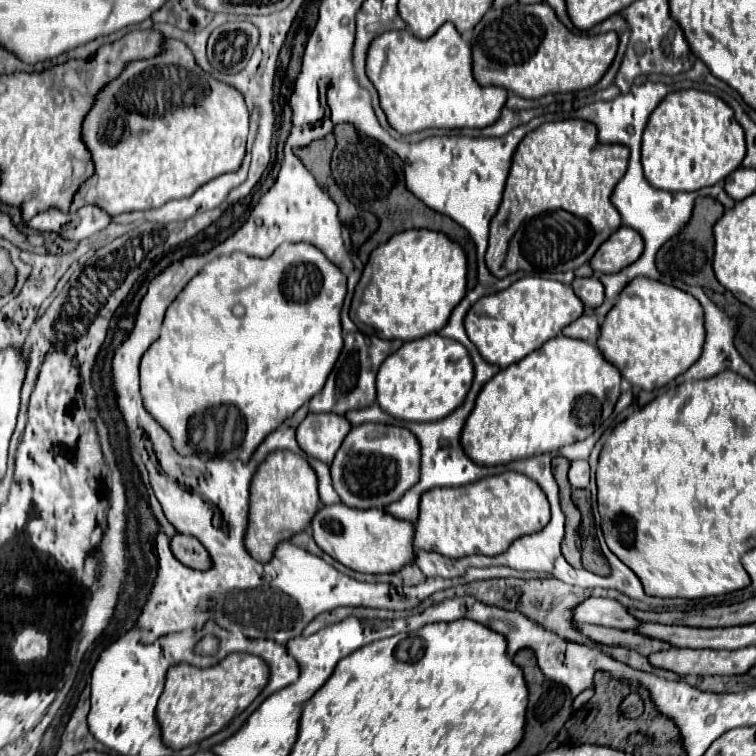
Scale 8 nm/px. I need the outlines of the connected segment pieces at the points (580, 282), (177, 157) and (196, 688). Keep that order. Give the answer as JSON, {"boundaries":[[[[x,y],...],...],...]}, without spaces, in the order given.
{"boundaries":[[[[576,277],[572,283],[576,295],[584,301],[586,307],[600,307],[604,301],[604,285],[596,277]]],[[[166,39],[164,47],[164,53],[158,57],[128,65],[118,79],[98,93],[82,127],[84,143],[92,153],[96,171],[74,195],[70,211],[84,205],[98,205],[110,215],[154,209],[168,201],[190,197],[210,179],[240,169],[248,137],[248,105],[244,95],[236,87],[202,71],[182,41]]],[[[232,653],[210,669],[190,665],[172,667],[156,707],[164,743],[170,749],[184,749],[216,735],[260,695],[264,685],[268,685],[268,663],[248,653]]]]}

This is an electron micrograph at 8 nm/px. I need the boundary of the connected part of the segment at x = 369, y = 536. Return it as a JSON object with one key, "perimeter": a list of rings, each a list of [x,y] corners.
{"perimeter":[[[344,503],[338,505],[324,505],[312,519],[312,537],[318,543],[322,551],[326,551],[332,559],[338,563],[360,571],[360,573],[398,573],[406,565],[412,565],[416,561],[416,549],[412,545],[414,537],[414,523],[410,521],[400,521],[398,517],[392,517],[384,509],[352,509],[346,507]]]}

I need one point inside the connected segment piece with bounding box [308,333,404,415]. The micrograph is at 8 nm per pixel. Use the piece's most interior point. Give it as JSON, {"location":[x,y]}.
{"location":[352,385]}

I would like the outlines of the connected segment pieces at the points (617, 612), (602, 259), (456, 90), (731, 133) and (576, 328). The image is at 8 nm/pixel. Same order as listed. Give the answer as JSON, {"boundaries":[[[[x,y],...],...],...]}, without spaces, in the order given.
{"boundaries":[[[[586,599],[574,609],[574,617],[580,623],[616,627],[626,631],[636,631],[640,625],[644,625],[622,603],[614,599]]],[[[622,225],[592,257],[592,267],[594,273],[616,273],[628,265],[632,265],[632,261],[636,261],[640,257],[640,253],[644,253],[644,239],[640,237],[640,233],[634,233],[632,227]]],[[[452,23],[442,25],[430,39],[418,39],[408,29],[388,31],[376,37],[368,49],[368,77],[380,93],[380,105],[398,133],[416,133],[430,127],[462,129],[462,127],[488,127],[500,119],[508,93],[500,87],[478,85],[472,73],[472,47],[456,31]]],[[[674,91],[654,109],[642,137],[642,167],[648,183],[664,191],[698,191],[724,181],[746,157],[744,129],[720,97],[706,91]]],[[[584,313],[580,319],[576,319],[576,323],[564,329],[564,335],[574,339],[584,339],[588,343],[596,343],[600,337],[600,323],[596,313]]]]}

